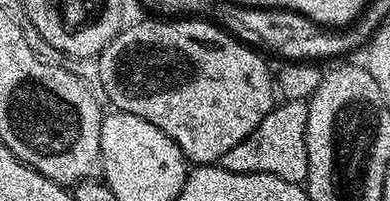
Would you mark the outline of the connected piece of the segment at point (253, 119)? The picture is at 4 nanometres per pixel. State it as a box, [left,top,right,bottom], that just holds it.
[96,18,276,165]

